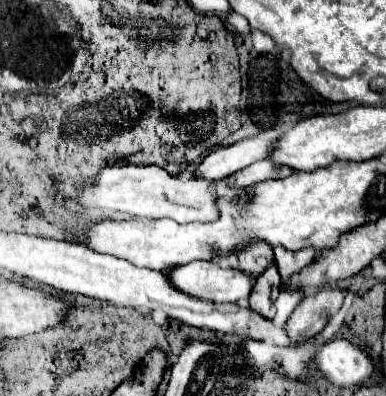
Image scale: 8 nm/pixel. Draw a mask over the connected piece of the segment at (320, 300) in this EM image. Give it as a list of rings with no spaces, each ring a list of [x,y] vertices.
[[[325,288],[315,294],[303,296],[303,300],[293,310],[287,322],[289,338],[293,338],[293,342],[303,342],[307,338],[317,336],[327,326],[331,316],[339,312],[343,300],[345,300],[343,288]]]

